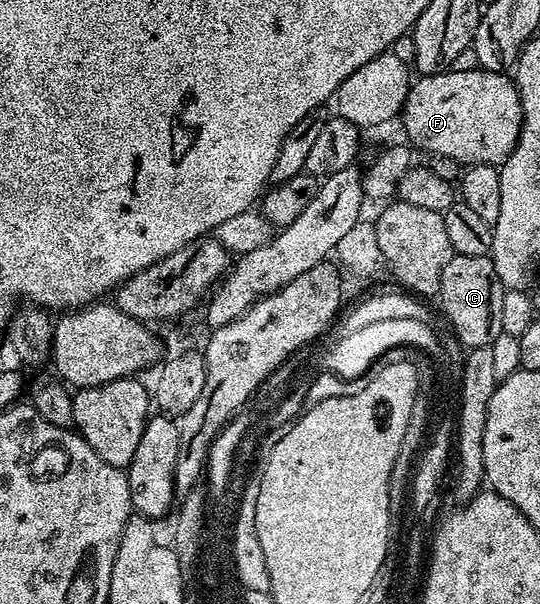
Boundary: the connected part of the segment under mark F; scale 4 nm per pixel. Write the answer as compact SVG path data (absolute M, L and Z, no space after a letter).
M449 68L442 73L425 73L408 86L403 121L407 140L417 150L424 149L425 154L450 155L450 159L464 167L499 167L512 154L520 138L524 122L520 87L507 72L492 73L483 68L474 71Z

